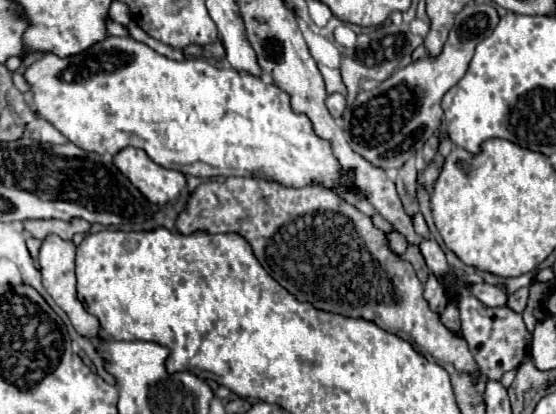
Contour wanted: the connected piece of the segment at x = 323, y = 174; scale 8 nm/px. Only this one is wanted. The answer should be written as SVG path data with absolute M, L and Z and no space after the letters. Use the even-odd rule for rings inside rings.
M106 36L102 42L96 42L92 48L80 52L80 54L74 54L74 56L68 56L68 58L60 58L56 54L46 54L42 60L34 62L28 70L26 70L26 80L28 84L32 86L32 94L34 94L34 104L40 112L42 118L46 118L52 126L56 126L72 144L76 144L78 148L82 150L88 150L88 152L96 152L96 154L118 154L120 150L128 148L128 146L134 146L134 148L142 148L146 150L146 154L160 166L164 168L172 168L172 170L178 170L186 176L198 176L198 178L216 178L216 176L254 176L254 178L264 178L264 180L272 180L272 182L278 182L282 186L288 186L288 188L304 188L304 186L310 186L310 184L316 184L316 186L322 186L322 188L328 188L328 190L334 190L336 186L342 186L346 188L346 192L354 194L354 196L360 196L362 198L362 192L356 190L352 184L354 184L354 170L344 170L340 166L340 162L334 158L332 154L332 146L328 140L316 136L316 132L312 130L312 122L308 120L306 114L298 114L292 110L290 106L290 96L286 92L282 92L276 84L266 84L260 76L252 76L248 72L240 72L240 70L234 70L234 68L216 68L214 64L210 64L208 60L204 58L188 58L188 60L170 60L166 56L160 56L158 52L154 52L152 48L148 48L146 44L130 38L130 36ZM70 72L74 74L72 80L64 80L64 74Z

